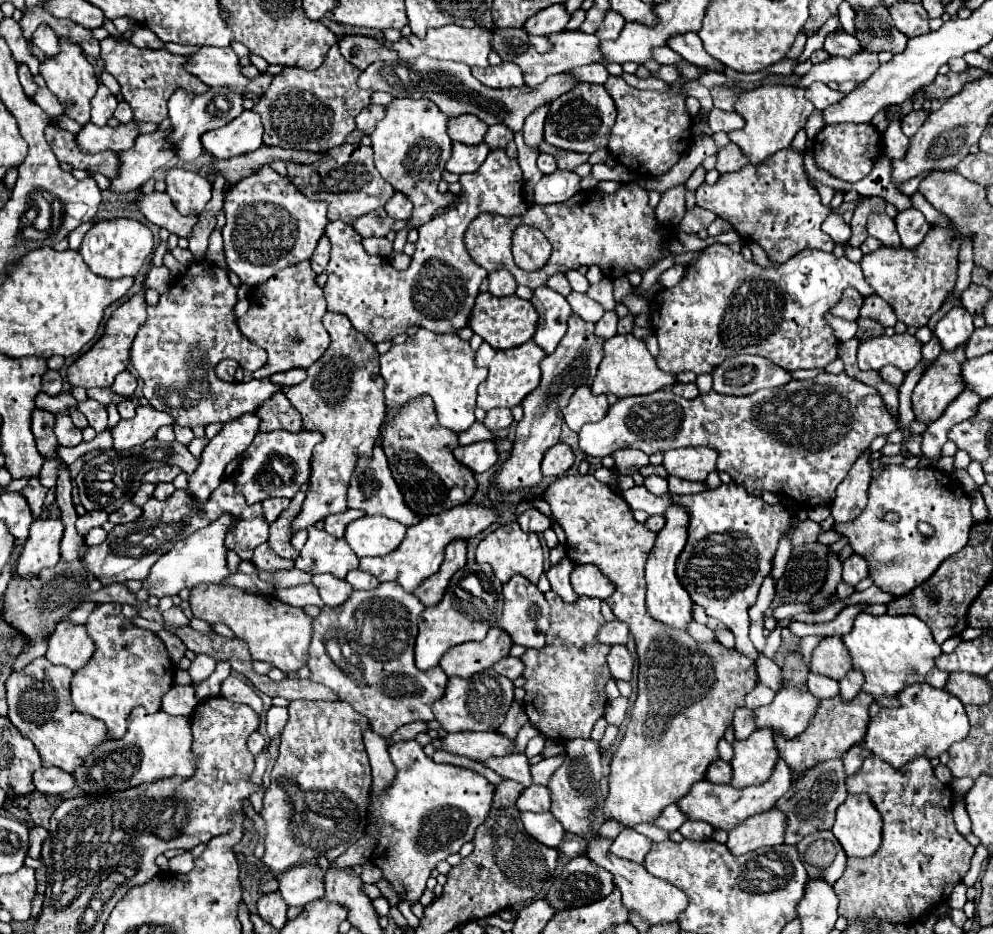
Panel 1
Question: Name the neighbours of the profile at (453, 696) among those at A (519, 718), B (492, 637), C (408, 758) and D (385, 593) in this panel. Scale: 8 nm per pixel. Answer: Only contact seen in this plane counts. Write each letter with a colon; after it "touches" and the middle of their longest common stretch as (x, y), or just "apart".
A: touches (505, 714)
B: touches (471, 674)
C: apart
D: touches (437, 698)

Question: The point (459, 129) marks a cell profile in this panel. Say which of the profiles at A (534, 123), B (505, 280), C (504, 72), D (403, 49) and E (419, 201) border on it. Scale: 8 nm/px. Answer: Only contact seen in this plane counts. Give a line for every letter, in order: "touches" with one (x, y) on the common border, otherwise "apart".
A: apart
B: apart
C: apart
D: apart
E: touches (447, 130)

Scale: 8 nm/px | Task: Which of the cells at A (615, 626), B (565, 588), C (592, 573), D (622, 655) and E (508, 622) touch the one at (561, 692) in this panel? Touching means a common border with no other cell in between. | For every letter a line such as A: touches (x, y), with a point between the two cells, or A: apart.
A: touches (598, 639)
B: touches (563, 599)
C: touches (591, 597)
D: touches (607, 662)
E: touches (548, 625)

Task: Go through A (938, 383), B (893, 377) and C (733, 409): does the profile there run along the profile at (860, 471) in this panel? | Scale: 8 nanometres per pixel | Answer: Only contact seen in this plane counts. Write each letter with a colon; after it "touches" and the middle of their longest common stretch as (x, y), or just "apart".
A: apart
B: apart
C: touches (847, 472)

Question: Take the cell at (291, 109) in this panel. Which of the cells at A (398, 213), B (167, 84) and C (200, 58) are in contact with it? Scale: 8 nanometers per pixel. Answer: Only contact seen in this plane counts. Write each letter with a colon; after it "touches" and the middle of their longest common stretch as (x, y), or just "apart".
A: apart
B: apart
C: touches (267, 88)

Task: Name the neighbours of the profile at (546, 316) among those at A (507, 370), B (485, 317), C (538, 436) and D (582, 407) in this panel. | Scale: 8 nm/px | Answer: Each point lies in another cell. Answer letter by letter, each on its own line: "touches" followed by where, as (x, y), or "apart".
A: touches (539, 346)
B: touches (536, 317)
C: touches (563, 336)
D: apart

